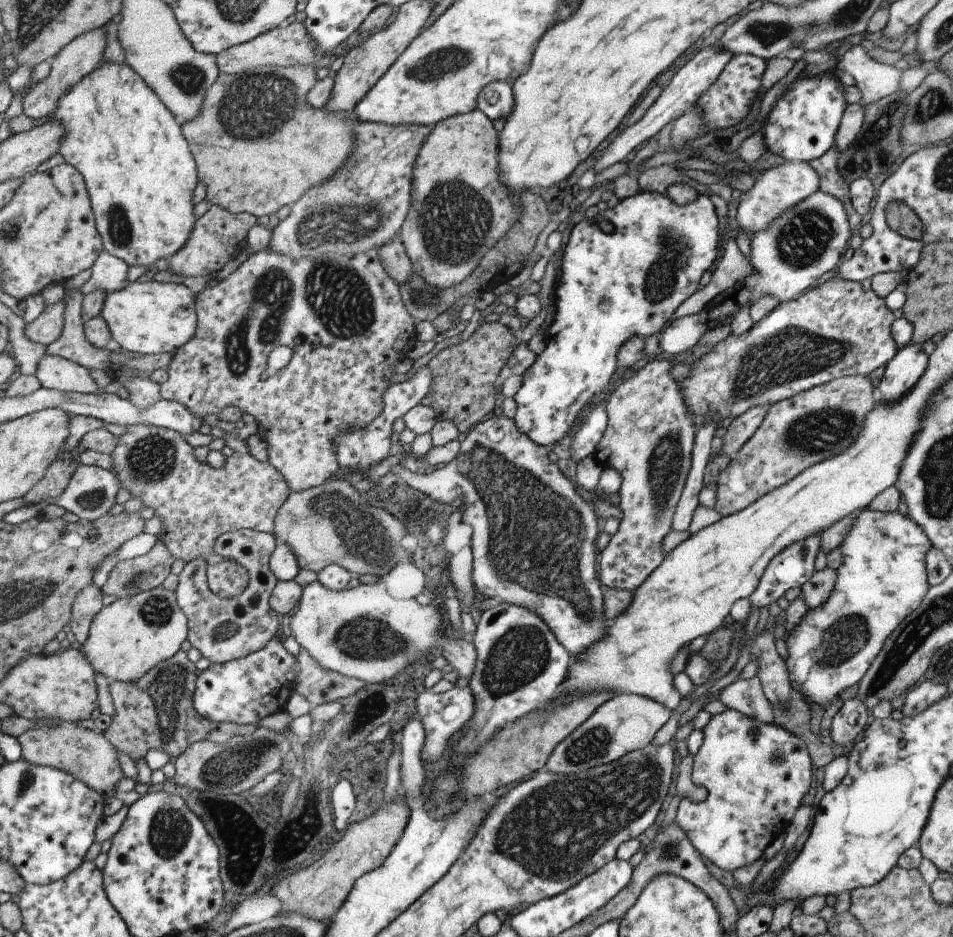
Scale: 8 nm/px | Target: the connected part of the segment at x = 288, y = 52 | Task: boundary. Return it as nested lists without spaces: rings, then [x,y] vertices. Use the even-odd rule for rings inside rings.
[[[291,22],[285,26],[263,32],[248,42],[228,47],[226,50],[215,54],[215,64],[218,72],[223,74],[239,74],[249,69],[261,66],[287,67],[296,65],[314,65],[322,58],[321,52],[311,44],[301,22]]]

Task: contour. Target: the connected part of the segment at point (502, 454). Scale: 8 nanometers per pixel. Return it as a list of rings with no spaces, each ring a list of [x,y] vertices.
[[[503,415],[489,418],[485,422],[479,422],[472,429],[469,429],[469,432],[465,433],[459,441],[459,452],[447,466],[435,467],[422,474],[413,474],[405,469],[402,464],[397,463],[389,469],[389,472],[396,478],[403,476],[403,483],[419,491],[423,496],[423,500],[434,503],[436,506],[444,503],[451,505],[451,502],[457,498],[459,506],[463,510],[458,518],[459,522],[466,523],[473,529],[472,545],[470,546],[472,553],[470,580],[474,591],[480,597],[499,598],[499,603],[509,602],[513,606],[521,606],[521,608],[527,608],[529,612],[535,612],[549,628],[557,642],[567,650],[569,658],[577,658],[586,647],[595,644],[597,640],[601,640],[605,636],[605,628],[607,628],[607,623],[610,623],[603,618],[603,588],[596,575],[597,551],[596,546],[593,545],[598,531],[594,508],[582,499],[581,494],[577,494],[576,487],[571,486],[571,482],[563,476],[557,466],[549,462],[547,449],[535,444],[531,438],[519,433],[512,420]]]

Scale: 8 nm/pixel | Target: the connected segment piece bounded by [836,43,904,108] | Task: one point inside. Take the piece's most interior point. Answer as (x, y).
(871, 78)

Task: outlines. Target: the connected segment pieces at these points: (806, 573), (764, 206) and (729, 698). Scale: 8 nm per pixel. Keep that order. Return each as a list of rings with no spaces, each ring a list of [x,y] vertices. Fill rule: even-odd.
[[[813,534],[809,538],[803,538],[799,542],[789,544],[787,548],[783,548],[779,554],[771,558],[767,564],[766,570],[763,570],[763,575],[759,578],[759,582],[753,594],[749,596],[748,602],[750,608],[763,608],[767,604],[780,602],[782,595],[790,589],[800,588],[814,574],[813,560],[819,551],[820,534]]]
[[[786,161],[775,167],[768,168],[754,176],[753,185],[741,193],[737,214],[736,228],[732,236],[737,236],[739,230],[749,233],[750,240],[761,230],[765,230],[781,212],[805,200],[807,196],[819,191],[819,178],[815,170],[805,161]]]
[[[757,676],[749,680],[736,680],[719,692],[718,701],[727,709],[734,709],[763,724],[775,724],[771,704],[763,695],[763,688]]]

